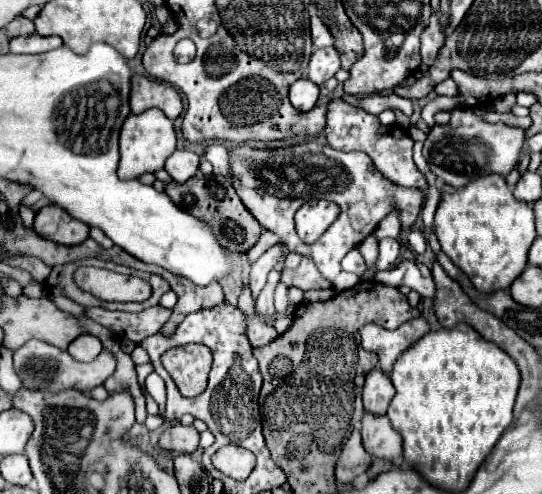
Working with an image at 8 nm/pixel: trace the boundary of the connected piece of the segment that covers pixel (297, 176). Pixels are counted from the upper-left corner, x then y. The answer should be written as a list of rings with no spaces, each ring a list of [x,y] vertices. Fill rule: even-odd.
[[[314,137],[306,139],[304,143],[296,143],[290,147],[280,147],[280,149],[254,149],[254,147],[236,147],[228,151],[230,157],[230,169],[232,169],[232,185],[238,193],[238,197],[242,199],[242,203],[246,205],[246,209],[256,217],[256,221],[266,227],[268,231],[278,233],[280,241],[286,243],[286,247],[294,253],[300,253],[304,257],[310,257],[318,271],[322,273],[324,279],[328,279],[332,283],[332,287],[336,291],[344,291],[352,285],[356,285],[360,281],[358,275],[350,275],[340,267],[342,257],[356,245],[360,245],[364,241],[364,237],[368,237],[376,225],[394,209],[400,209],[402,215],[402,229],[410,229],[412,223],[418,217],[418,211],[422,209],[424,203],[424,193],[416,193],[414,189],[404,189],[398,187],[394,183],[390,183],[388,179],[384,179],[380,175],[378,169],[374,169],[372,161],[368,155],[364,153],[344,153],[344,151],[336,151],[328,145],[318,143]],[[310,199],[326,199],[326,201],[334,201],[340,207],[340,215],[336,219],[336,223],[332,223],[332,227],[312,245],[306,245],[294,229],[294,213],[300,209],[302,203],[310,201]]]

